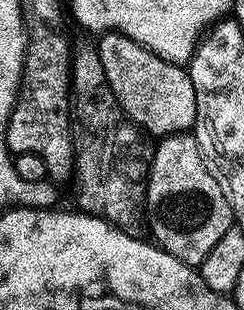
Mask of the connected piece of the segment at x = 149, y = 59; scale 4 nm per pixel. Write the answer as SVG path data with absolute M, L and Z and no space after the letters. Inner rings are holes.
M105 32L95 41L106 70L106 82L114 90L114 98L122 110L149 137L163 138L189 131L196 123L194 82L190 82L187 67L158 58L146 46L120 32Z

